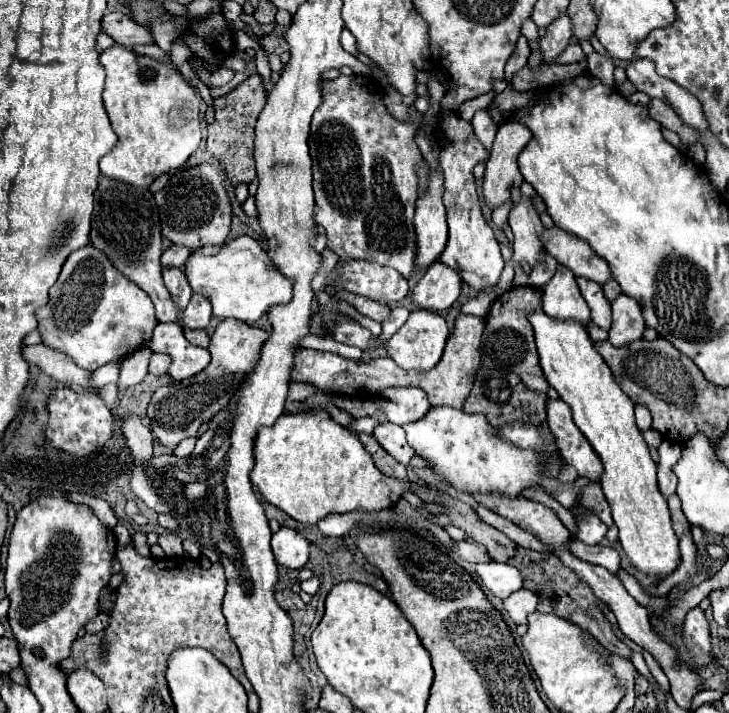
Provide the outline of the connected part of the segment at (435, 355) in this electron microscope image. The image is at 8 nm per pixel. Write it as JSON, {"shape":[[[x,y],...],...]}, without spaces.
{"shape":[[[424,309],[412,311],[408,321],[386,343],[388,357],[394,359],[402,369],[424,369],[424,371],[432,369],[442,357],[446,337],[448,337],[448,325],[438,313],[424,311]]]}

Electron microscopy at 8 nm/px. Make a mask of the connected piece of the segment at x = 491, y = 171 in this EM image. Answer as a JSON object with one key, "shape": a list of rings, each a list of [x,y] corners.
{"shape":[[[504,121],[498,127],[490,157],[486,161],[482,193],[486,205],[500,207],[510,199],[510,189],[524,181],[516,163],[518,153],[530,141],[530,129],[516,121]]]}

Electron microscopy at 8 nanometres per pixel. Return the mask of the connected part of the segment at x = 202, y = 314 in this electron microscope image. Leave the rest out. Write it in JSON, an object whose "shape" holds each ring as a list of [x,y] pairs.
{"shape":[[[194,293],[188,307],[182,311],[180,323],[182,327],[188,327],[188,329],[204,329],[210,323],[210,317],[212,317],[210,301],[204,295]]]}

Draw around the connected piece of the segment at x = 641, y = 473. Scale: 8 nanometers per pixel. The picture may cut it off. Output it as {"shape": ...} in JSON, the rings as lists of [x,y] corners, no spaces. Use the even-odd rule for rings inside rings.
{"shape":[[[544,311],[530,313],[528,321],[536,333],[540,367],[546,381],[558,391],[560,399],[570,405],[576,427],[602,459],[604,471],[600,475],[600,487],[610,503],[624,553],[644,575],[670,575],[680,565],[678,537],[672,529],[666,497],[656,483],[656,463],[634,421],[634,403],[618,387],[612,371],[594,349],[594,343],[582,325],[576,321],[556,321],[544,315]]]}

